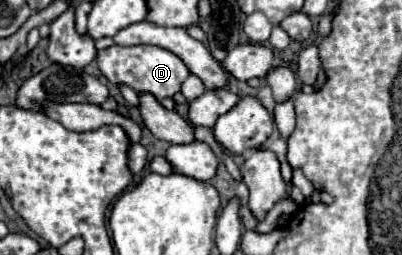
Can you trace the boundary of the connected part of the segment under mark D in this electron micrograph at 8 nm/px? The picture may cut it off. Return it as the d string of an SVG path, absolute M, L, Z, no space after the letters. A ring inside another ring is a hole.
M115 44L97 54L97 64L99 64L101 74L109 82L125 84L125 86L133 88L137 94L151 94L159 102L163 98L173 98L181 90L181 84L185 82L185 78L189 76L189 70L179 56L175 56L173 52L169 52L165 48L149 46L149 44L127 46L127 48Z

